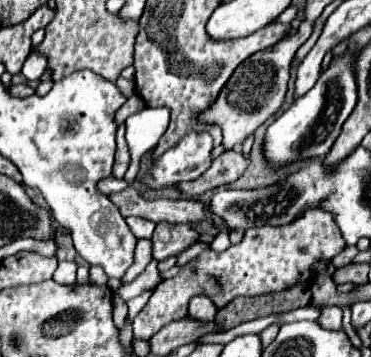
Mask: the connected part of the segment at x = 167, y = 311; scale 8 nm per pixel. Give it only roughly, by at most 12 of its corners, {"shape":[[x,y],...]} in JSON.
{"shape":[[331,214],[249,228],[161,280],[135,316],[149,340],[193,296],[221,310],[311,284],[345,242]]}

